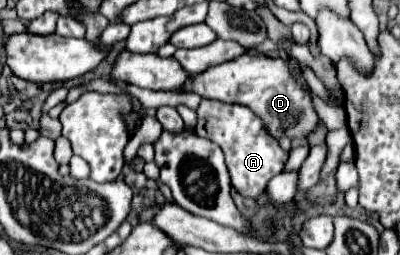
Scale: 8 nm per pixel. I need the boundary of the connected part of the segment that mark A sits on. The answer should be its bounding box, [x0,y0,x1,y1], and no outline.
[195,98,289,199]

